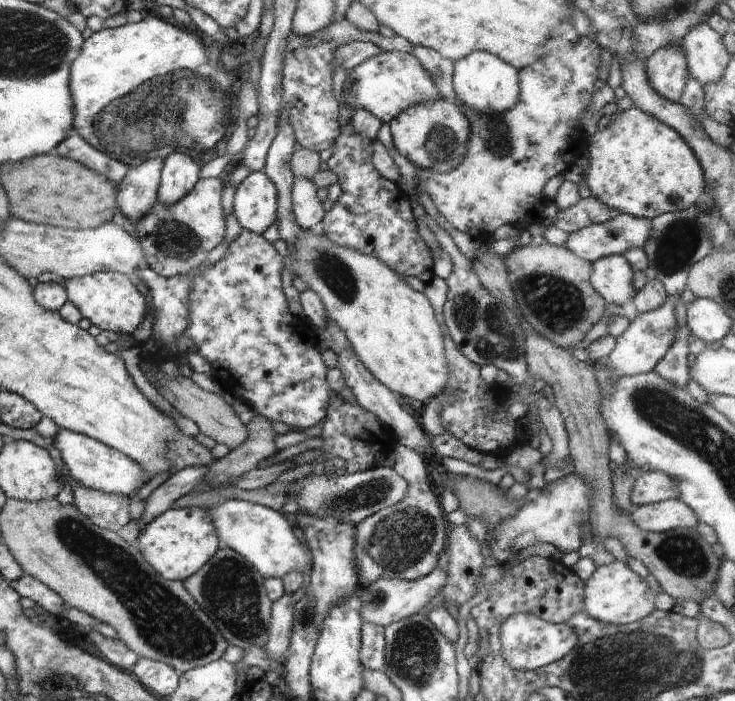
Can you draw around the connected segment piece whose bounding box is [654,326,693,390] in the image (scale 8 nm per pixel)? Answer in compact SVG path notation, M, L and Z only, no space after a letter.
M679 326L674 334L674 342L670 344L670 350L658 361L654 367L656 374L670 380L672 384L686 389L690 380L688 367L689 345L692 342L692 335L684 326Z

